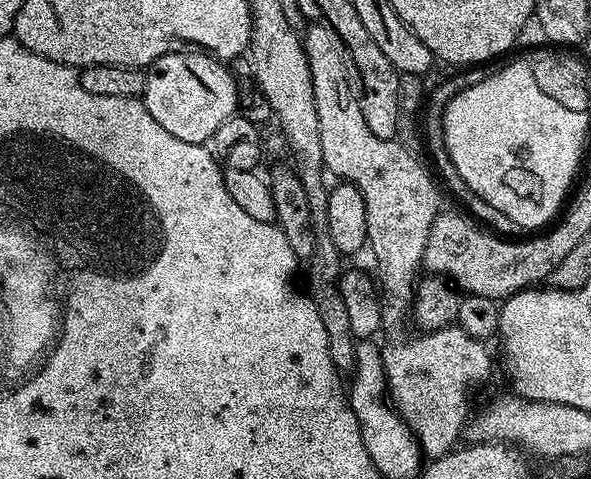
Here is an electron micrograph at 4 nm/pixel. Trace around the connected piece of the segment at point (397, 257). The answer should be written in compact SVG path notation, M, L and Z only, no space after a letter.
M312 22L305 27L302 33L302 43L304 46L304 53L310 62L310 78L314 86L314 110L318 114L318 134L322 134L322 158L324 159L324 167L329 173L332 172L341 181L352 184L362 194L362 198L366 202L366 234L368 235L367 247L372 248L372 256L376 259L376 272L374 271L375 279L378 281L379 291L382 293L382 303L384 306L384 323L383 327L388 328L388 345L383 345L382 355L384 357L384 376L388 380L387 395L390 397L391 403L394 405L400 417L410 426L410 430L416 435L416 441L420 443L420 451L425 457L435 458L437 456L445 456L447 452L453 451L461 443L460 435L464 432L464 427L469 427L470 412L468 416L468 403L472 400L471 388L476 388L488 375L492 372L492 356L488 353L489 345L483 340L475 340L472 336L464 333L459 326L449 326L447 328L440 328L437 332L430 332L427 334L418 334L420 336L411 336L410 333L404 332L404 319L409 319L410 313L414 308L414 301L418 293L418 277L422 272L422 265L424 262L424 251L426 244L430 238L430 232L436 221L436 217L441 215L442 207L440 208L440 192L437 181L434 179L433 173L428 172L403 148L402 145L396 144L395 139L383 140L378 138L378 134L374 134L374 130L370 130L370 126L366 126L366 118L362 118L362 110L360 109L360 97L354 91L352 93L352 84L348 81L348 72L350 76L350 57L345 49L342 38L338 35L330 25L323 22Z

